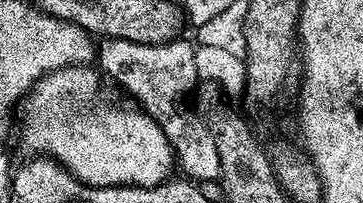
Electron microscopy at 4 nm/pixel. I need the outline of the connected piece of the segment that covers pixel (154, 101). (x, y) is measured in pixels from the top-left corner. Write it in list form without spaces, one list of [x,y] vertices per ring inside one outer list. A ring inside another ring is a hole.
[[[176,38],[173,41],[158,45],[138,44],[127,40],[109,39],[103,40],[96,51],[96,61],[107,67],[111,77],[118,83],[124,85],[128,92],[132,93],[138,100],[141,108],[160,124],[168,139],[172,143],[179,168],[188,174],[189,178],[202,182],[208,179],[215,180],[220,174],[218,150],[214,136],[208,130],[208,126],[194,110],[192,98],[200,83],[195,64],[195,46],[189,41]]]

